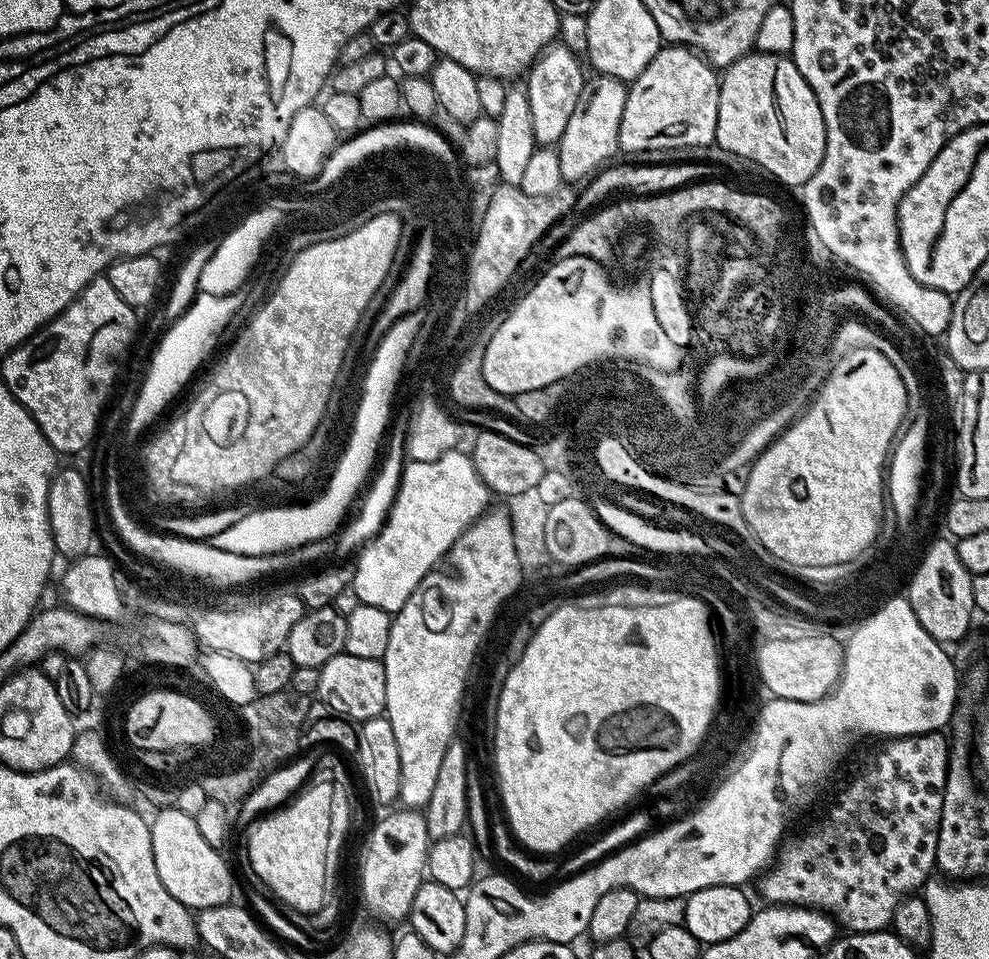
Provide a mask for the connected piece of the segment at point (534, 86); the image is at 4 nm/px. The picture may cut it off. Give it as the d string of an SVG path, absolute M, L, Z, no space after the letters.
M556 42L545 48L526 73L530 122L534 122L534 138L540 146L559 145L562 133L570 122L570 114L574 114L574 106L578 106L578 98L582 94L586 79L582 60L580 65L579 58L566 45L560 43Z

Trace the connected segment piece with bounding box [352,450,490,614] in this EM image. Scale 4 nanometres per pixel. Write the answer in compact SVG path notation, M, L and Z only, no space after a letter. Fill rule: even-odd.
M453 450L434 462L405 463L395 490L394 499L389 508L382 527L370 540L359 549L357 560L354 560L352 573L352 589L358 594L362 604L378 606L390 614L400 611L410 598L410 594L426 578L428 572L437 567L436 563L443 561L454 546L454 542L475 522L479 516L489 511L490 493L482 482L478 470L474 470L472 457L467 451Z

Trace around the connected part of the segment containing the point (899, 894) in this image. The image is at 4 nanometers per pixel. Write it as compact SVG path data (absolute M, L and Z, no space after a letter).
M939 731L927 732L921 736L892 738L885 744L888 745L873 758L872 765L861 776L854 777L837 794L836 801L833 802L828 816L822 817L813 828L806 829L801 836L796 836L793 840L788 838L783 841L782 847L778 852L778 863L767 874L761 875L758 880L758 885L760 884L760 896L764 899L764 902L772 906L799 906L802 908L814 908L818 912L827 912L841 929L847 930L849 933L882 932L891 925L894 918L894 910L898 910L900 903L906 897L919 893L924 885L928 883L936 868L936 851L938 850L942 802L944 801L944 787L946 786L946 774L948 773L950 740L943 731Z

